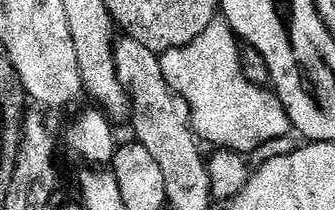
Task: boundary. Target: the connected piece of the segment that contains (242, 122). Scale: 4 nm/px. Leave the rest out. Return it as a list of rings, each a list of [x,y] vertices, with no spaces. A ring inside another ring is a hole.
[[[217,16],[189,44],[181,48],[172,48],[164,52],[159,60],[161,72],[165,72],[165,80],[173,92],[177,92],[189,104],[191,109],[191,129],[194,130],[196,139],[204,143],[212,142],[212,147],[233,150],[242,156],[251,155],[255,148],[266,144],[269,140],[277,140],[292,133],[293,127],[287,109],[281,104],[279,95],[274,89],[264,88],[250,83],[242,74],[242,62],[239,59],[241,43],[229,28],[229,24],[221,16]]]

